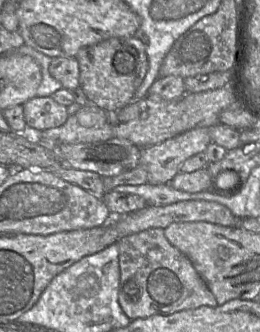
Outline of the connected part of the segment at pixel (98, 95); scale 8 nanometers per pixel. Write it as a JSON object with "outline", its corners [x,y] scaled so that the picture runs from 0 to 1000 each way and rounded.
{"outline":[[[519,108],[423,114],[323,142],[288,175],[308,205],[308,265],[354,313],[408,337],[446,337],[508,307],[573,211],[558,136]]]}

